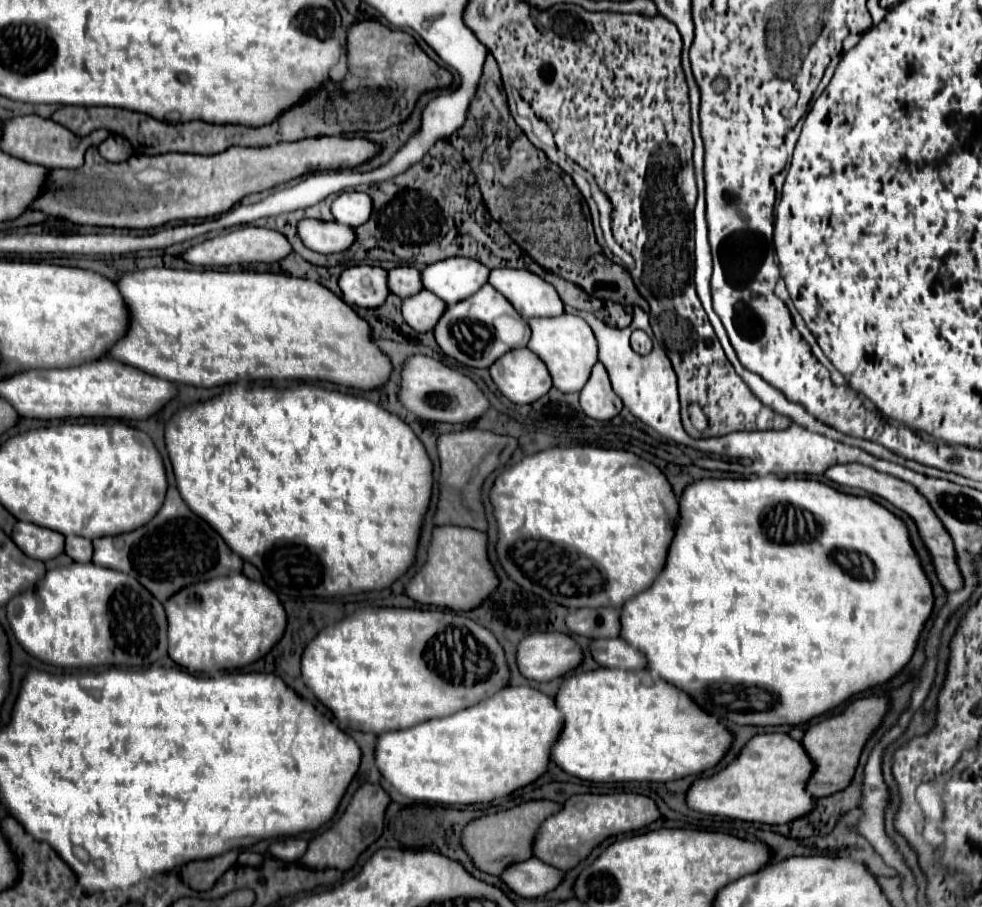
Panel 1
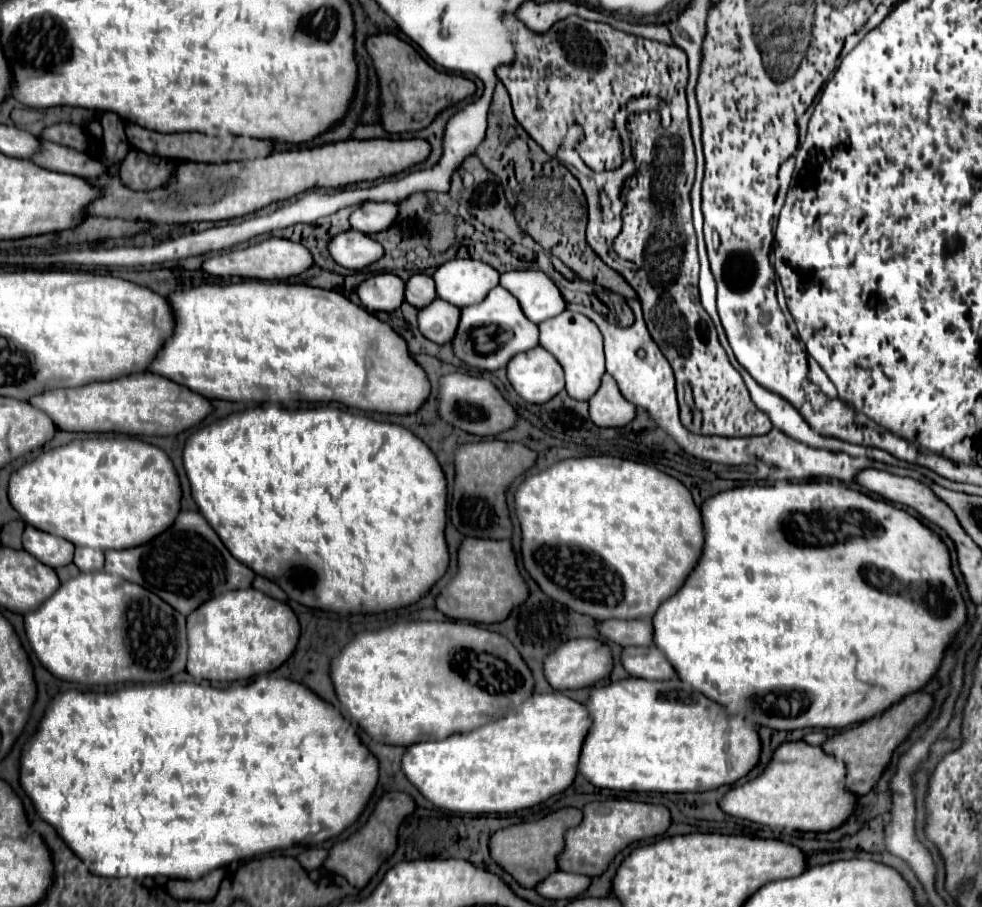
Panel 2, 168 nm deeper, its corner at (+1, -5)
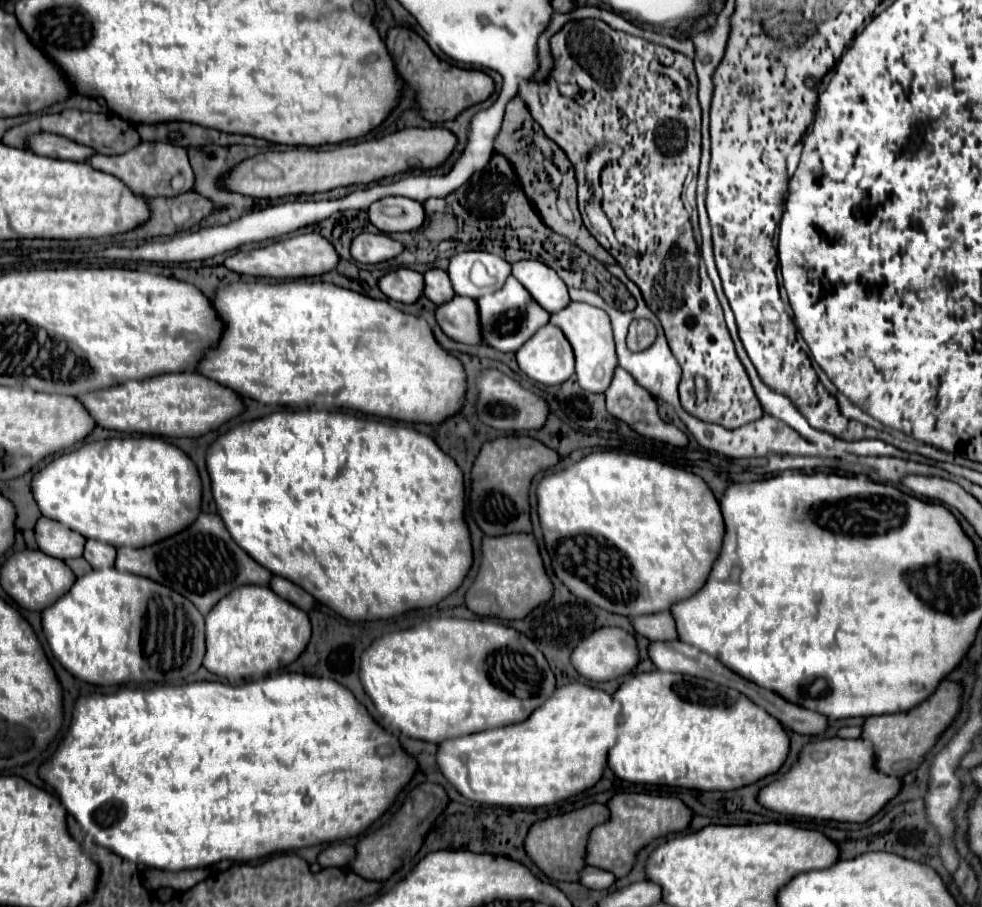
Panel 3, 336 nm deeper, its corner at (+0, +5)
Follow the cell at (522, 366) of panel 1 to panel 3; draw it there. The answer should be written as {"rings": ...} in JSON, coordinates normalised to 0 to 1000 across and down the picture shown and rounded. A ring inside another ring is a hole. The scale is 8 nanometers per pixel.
{"rings":[[[562,357],[550,362],[550,366],[525,388],[525,397],[538,417],[554,426],[572,423],[585,412],[582,384],[574,368]]]}

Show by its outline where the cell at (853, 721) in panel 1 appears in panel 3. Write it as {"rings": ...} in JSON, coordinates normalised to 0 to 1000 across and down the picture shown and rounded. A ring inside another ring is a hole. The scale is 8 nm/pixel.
{"rings":[[[959,750],[955,754],[955,759],[947,765],[947,770],[943,770],[939,776],[935,776],[933,781],[923,785],[925,789],[921,785],[916,785],[916,787],[882,792],[876,814],[890,822],[890,827],[892,827],[892,834],[890,834],[892,849],[902,853],[902,856],[921,856],[923,851],[931,849],[939,840],[943,827],[947,827],[951,822],[959,803],[963,803],[969,796],[971,787],[976,785],[976,778],[978,778],[978,765],[980,765],[980,759],[974,752]],[[947,776],[951,781],[945,781]]]}

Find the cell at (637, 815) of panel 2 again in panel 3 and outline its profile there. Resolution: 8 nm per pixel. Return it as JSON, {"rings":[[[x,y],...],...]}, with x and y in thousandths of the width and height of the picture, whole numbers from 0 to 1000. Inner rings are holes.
{"rings":[[[627,875],[619,882],[621,900],[615,908],[601,915],[597,928],[597,950],[601,955],[623,961],[627,968],[637,966],[646,953],[646,942],[662,926],[680,917],[692,917],[703,908],[705,893],[695,882],[684,878],[660,878],[660,875]]]}

